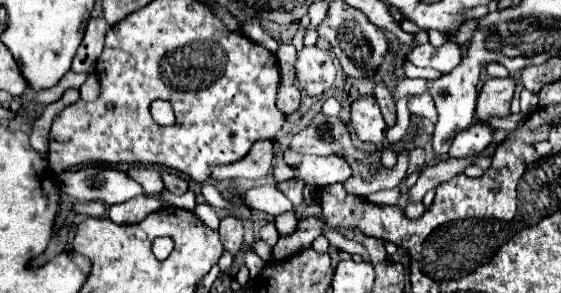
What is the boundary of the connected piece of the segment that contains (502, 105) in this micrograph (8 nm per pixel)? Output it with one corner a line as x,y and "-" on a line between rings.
489,78
479,96
477,96
477,106
475,106
475,120
487,122
489,118
507,118
509,104
515,92
515,80
513,78

